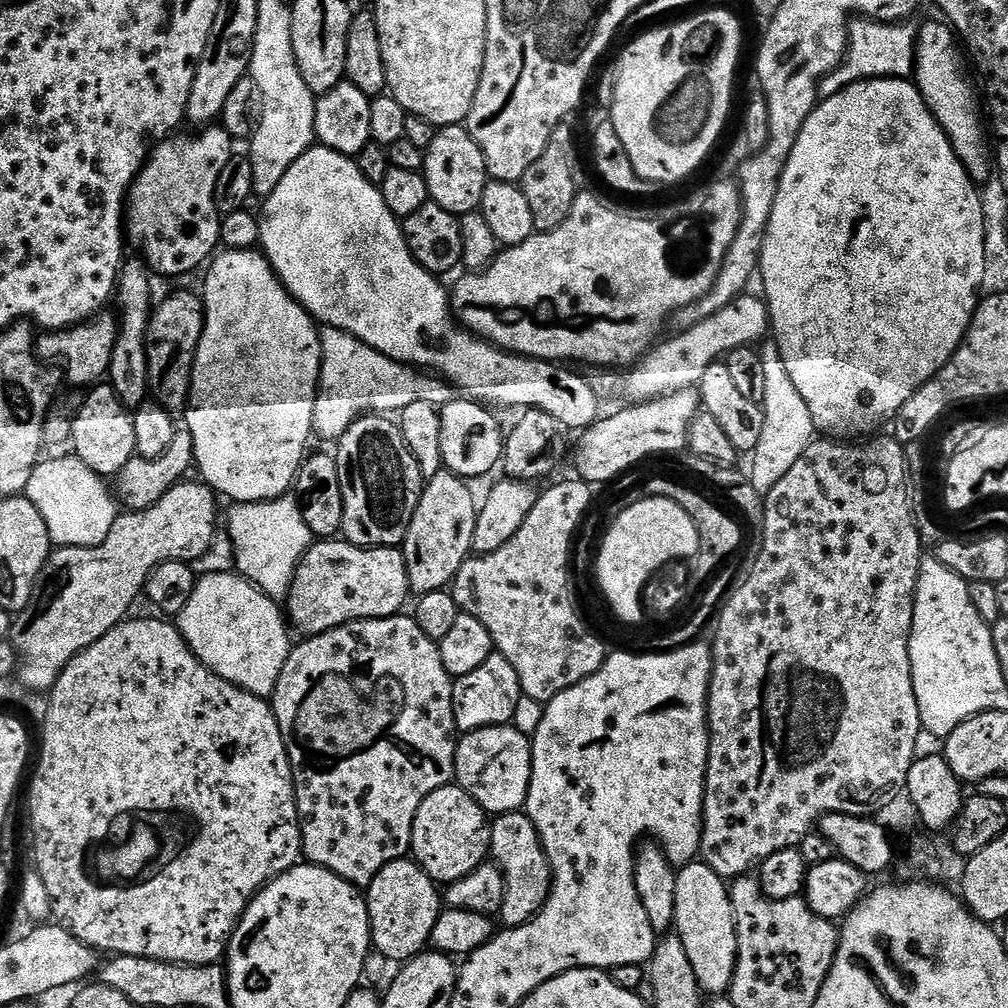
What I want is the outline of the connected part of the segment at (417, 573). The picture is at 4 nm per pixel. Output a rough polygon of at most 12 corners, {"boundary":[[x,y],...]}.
{"boundary":[[441,470],[402,545],[408,587],[445,590],[473,555],[478,500]]}

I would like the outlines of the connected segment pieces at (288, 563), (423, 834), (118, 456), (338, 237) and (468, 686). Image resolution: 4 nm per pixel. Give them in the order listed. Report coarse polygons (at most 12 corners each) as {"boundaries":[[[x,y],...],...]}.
{"boundaries":[[[297,497],[231,505],[235,571],[284,602],[314,543]],[[455,783],[418,806],[410,856],[447,886],[489,859],[489,813]],[[111,383],[85,395],[70,448],[115,478],[136,455],[132,412]],[[307,148],[260,243],[313,320],[485,406],[601,419],[454,319],[355,159]],[[502,655],[452,681],[457,729],[511,725],[518,670]]]}

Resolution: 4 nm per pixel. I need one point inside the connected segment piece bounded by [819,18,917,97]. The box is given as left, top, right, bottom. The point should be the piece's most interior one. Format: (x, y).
(876, 51)

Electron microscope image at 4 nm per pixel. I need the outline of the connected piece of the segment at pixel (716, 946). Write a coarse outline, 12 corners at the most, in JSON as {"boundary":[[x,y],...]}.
{"boundary":[[676,873],[674,934],[701,993],[731,989],[738,934],[725,877]]}

